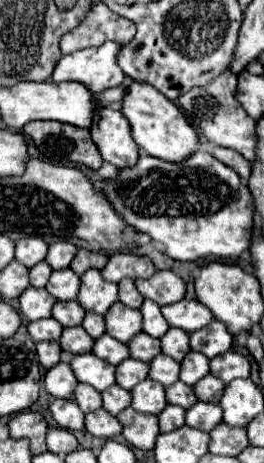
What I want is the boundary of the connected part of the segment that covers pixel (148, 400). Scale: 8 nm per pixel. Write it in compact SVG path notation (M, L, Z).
M144 379L130 393L132 393L132 409L138 413L158 415L166 407L164 387L152 379Z

